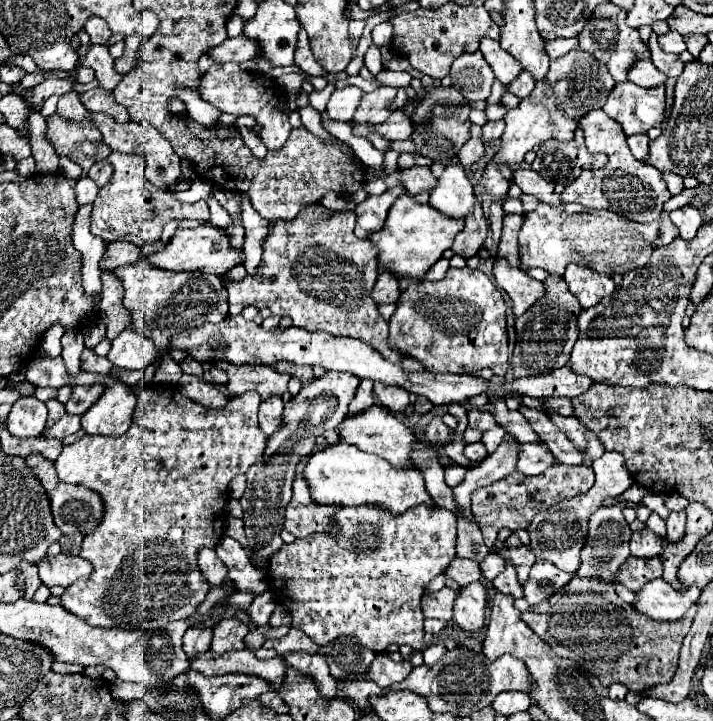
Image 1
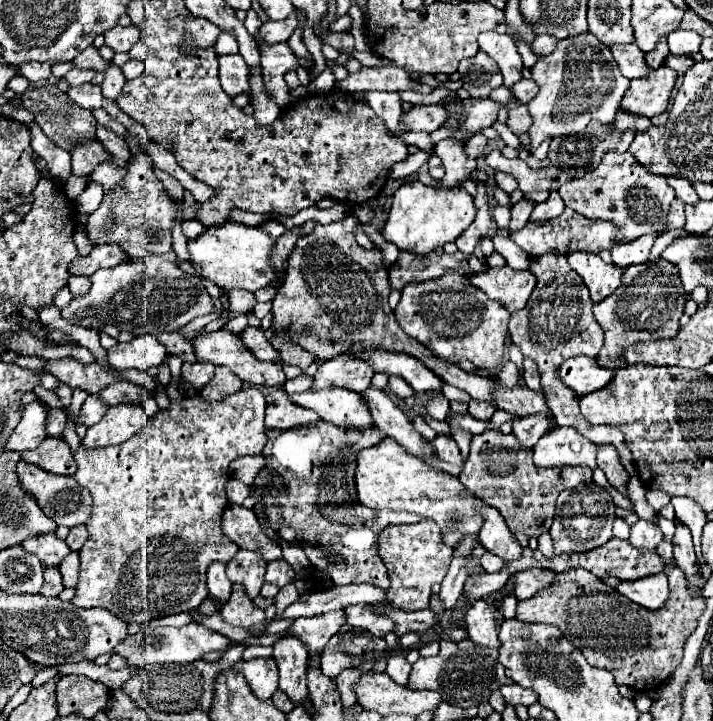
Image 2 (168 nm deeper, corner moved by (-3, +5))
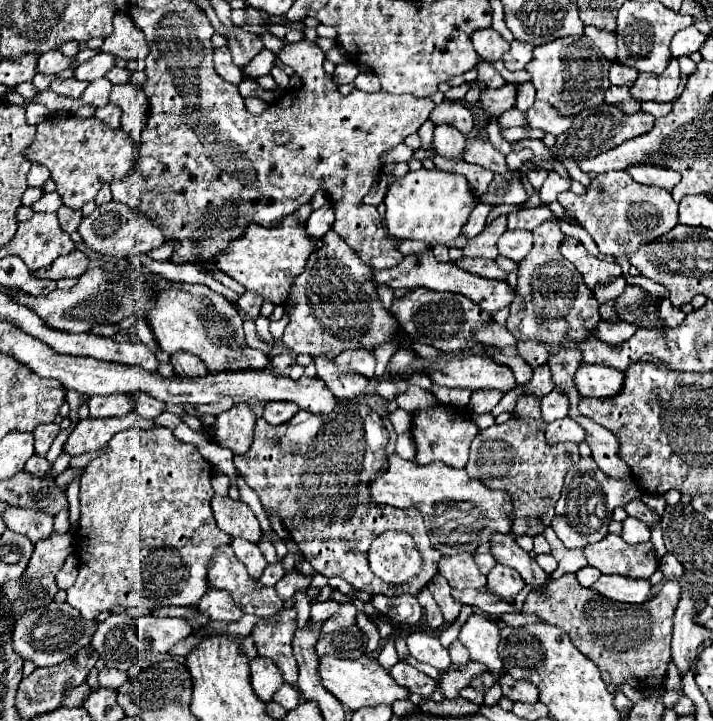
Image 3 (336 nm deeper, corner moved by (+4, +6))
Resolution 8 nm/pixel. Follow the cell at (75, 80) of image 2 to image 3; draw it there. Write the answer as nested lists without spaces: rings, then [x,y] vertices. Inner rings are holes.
[[[98,53],[92,59],[84,61],[82,65],[76,67],[76,79],[82,81],[94,81],[104,77],[112,67],[116,65],[116,57],[108,55],[108,53]]]

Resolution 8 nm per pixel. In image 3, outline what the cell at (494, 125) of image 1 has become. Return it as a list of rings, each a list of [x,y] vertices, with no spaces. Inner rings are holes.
[[[536,101],[526,115],[528,115],[528,125],[532,129],[544,129],[546,133],[552,135],[560,135],[564,129],[572,125],[574,119],[570,115],[560,115],[560,111],[554,111],[554,107],[544,101]]]

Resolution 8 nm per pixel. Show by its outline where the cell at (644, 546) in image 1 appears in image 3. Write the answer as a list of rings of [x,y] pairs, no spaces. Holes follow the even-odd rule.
[[[628,517],[628,519],[622,523],[622,539],[624,539],[626,543],[630,543],[630,545],[650,541],[650,529],[648,529],[640,519]]]

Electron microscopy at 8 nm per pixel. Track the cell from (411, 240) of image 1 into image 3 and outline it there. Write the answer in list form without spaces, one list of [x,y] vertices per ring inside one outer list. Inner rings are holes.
[[[418,169],[408,171],[404,177],[394,179],[388,187],[386,199],[386,229],[396,241],[416,239],[424,243],[440,243],[446,245],[448,241],[460,235],[460,229],[468,221],[468,215],[476,207],[476,197],[468,187],[466,177],[456,173],[446,173],[438,169]]]

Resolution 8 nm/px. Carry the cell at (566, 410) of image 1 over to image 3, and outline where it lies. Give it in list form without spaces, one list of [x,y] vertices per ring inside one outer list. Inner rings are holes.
[[[490,319],[490,323],[486,323],[484,327],[478,329],[476,333],[476,341],[478,343],[490,343],[490,345],[498,345],[500,349],[504,349],[504,355],[516,355],[516,349],[514,349],[514,339],[512,339],[512,333],[506,331],[504,325],[498,325],[494,319]]]

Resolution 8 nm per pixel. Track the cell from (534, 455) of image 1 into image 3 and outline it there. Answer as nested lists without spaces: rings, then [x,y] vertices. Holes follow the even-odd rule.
[[[558,419],[548,423],[546,429],[546,439],[548,443],[562,443],[562,441],[572,441],[572,443],[580,443],[584,439],[584,429],[574,421],[574,419]]]

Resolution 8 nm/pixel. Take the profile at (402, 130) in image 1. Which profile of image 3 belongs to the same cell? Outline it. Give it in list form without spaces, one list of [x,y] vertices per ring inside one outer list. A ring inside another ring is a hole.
[[[458,103],[436,105],[436,109],[430,115],[430,121],[434,121],[436,125],[448,123],[448,125],[456,127],[458,131],[462,131],[464,135],[468,135],[474,129],[474,117],[472,117],[470,109],[464,105],[458,105]]]

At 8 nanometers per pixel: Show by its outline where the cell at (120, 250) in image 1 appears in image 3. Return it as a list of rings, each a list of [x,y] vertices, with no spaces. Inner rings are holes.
[[[72,251],[68,255],[62,255],[54,263],[48,265],[48,269],[40,269],[34,273],[38,279],[66,279],[66,277],[80,277],[88,269],[88,257],[80,251]]]

